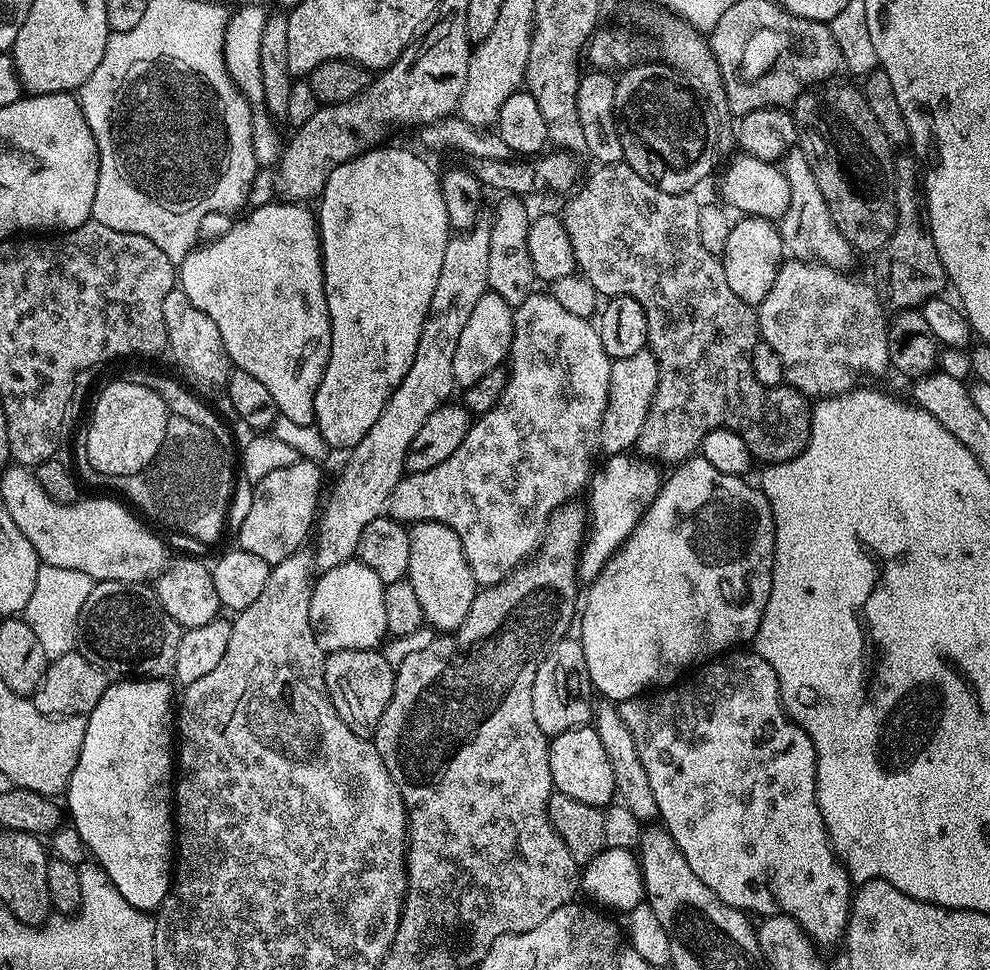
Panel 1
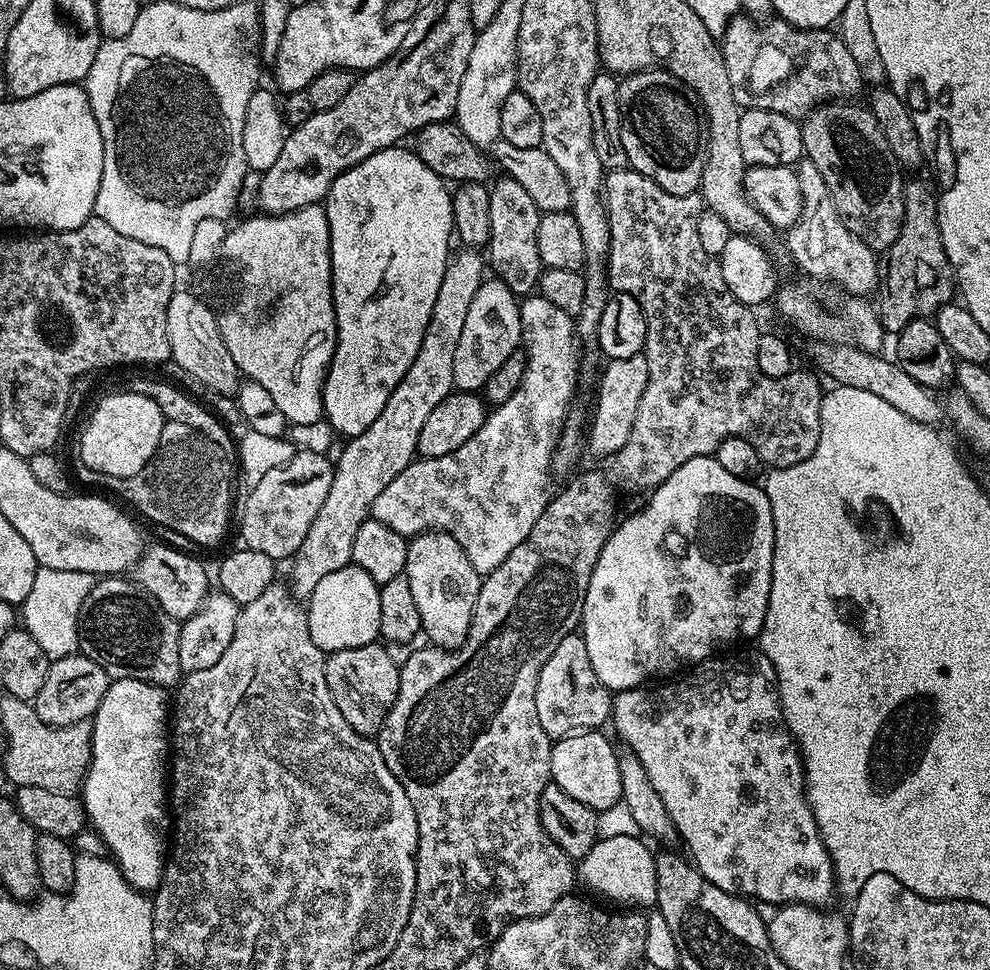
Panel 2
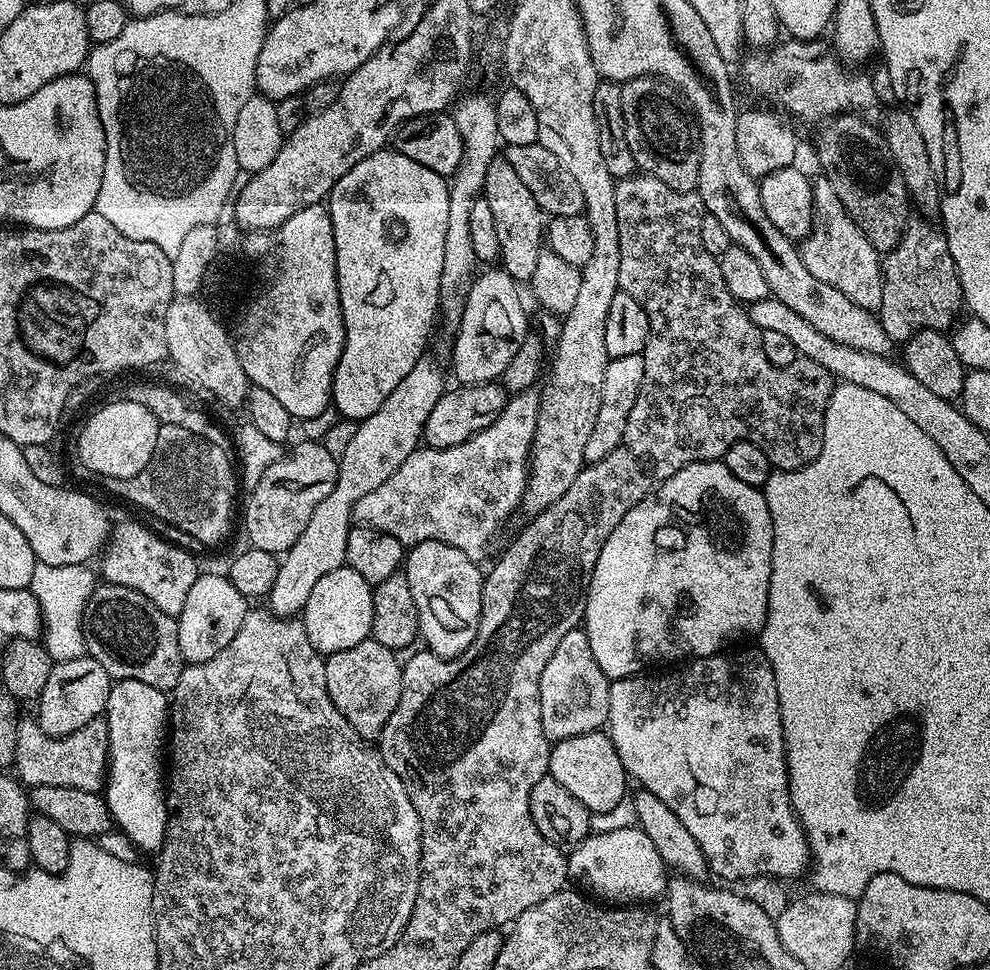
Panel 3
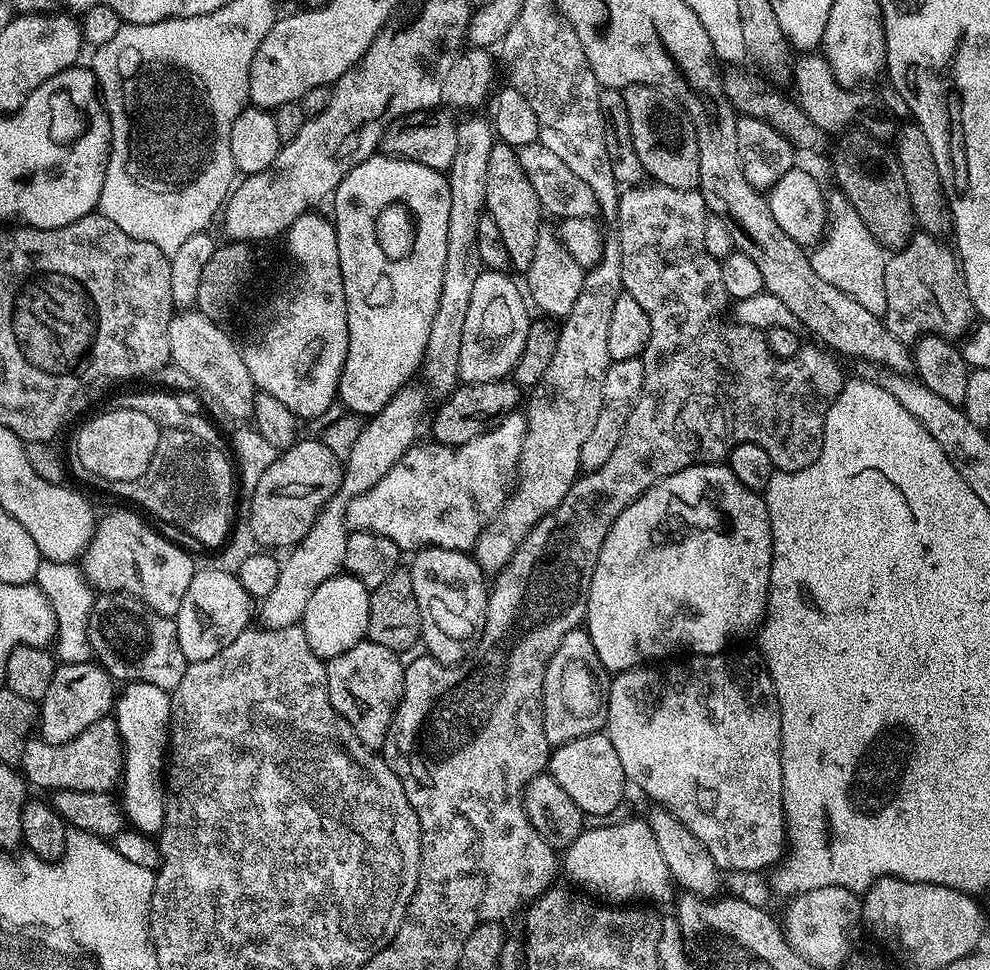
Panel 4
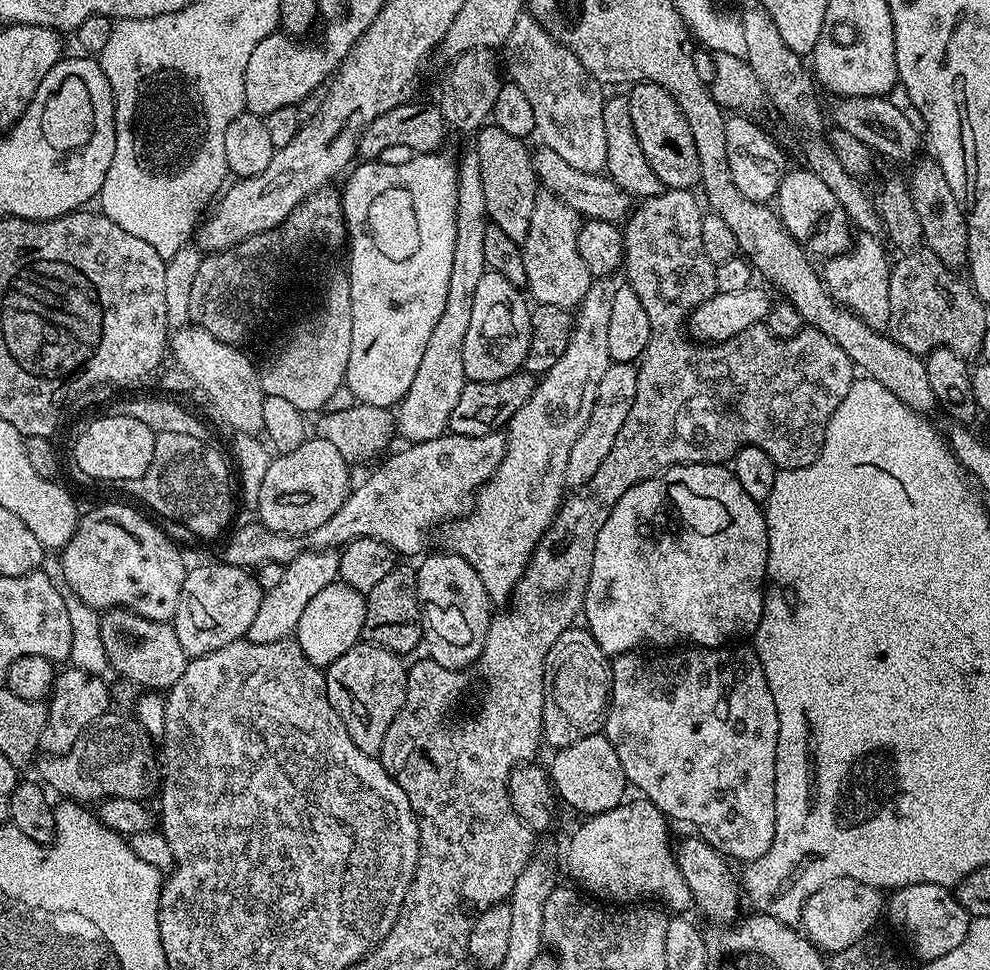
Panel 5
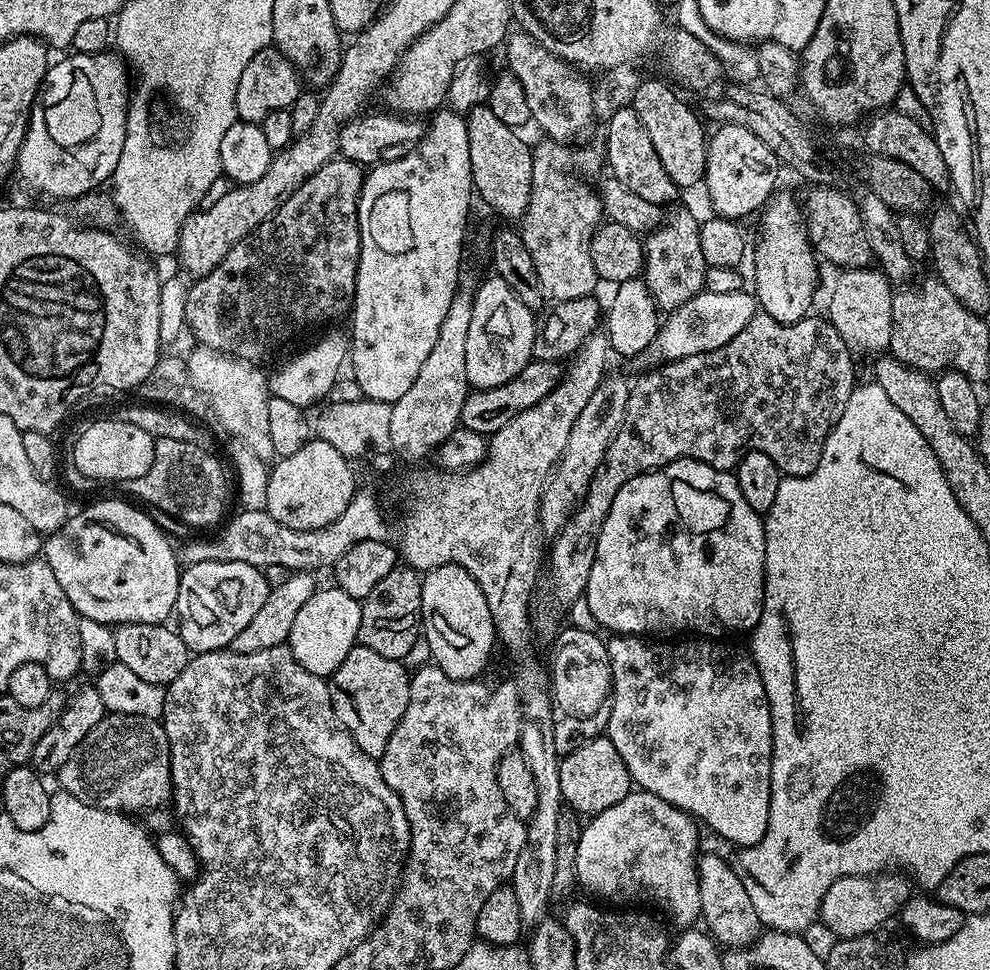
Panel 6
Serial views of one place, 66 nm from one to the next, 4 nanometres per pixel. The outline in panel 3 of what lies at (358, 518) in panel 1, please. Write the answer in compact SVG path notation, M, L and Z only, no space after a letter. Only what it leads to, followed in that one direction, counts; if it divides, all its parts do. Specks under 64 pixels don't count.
M426 354L416 363L414 370L394 386L394 394L370 414L370 418L356 424L354 438L350 438L350 446L338 457L340 469L338 482L334 482L334 490L318 502L318 510L310 517L310 523L302 534L298 534L298 542L283 553L279 561L280 569L274 586L266 597L267 607L272 615L285 618L296 618L301 615L310 602L310 593L314 585L326 578L334 570L345 567L346 538L354 526L352 511L358 502L370 490L378 490L410 454L421 447L426 418L430 418L430 410L434 410L434 402L446 391L444 372L431 355Z

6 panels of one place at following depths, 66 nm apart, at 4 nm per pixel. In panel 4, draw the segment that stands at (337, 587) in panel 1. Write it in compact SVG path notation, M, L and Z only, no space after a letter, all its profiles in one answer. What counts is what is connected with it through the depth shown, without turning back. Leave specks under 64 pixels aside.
M337 574L332 576L318 590L314 590L310 597L310 603L306 606L306 614L302 621L302 627L306 634L306 642L310 642L310 650L327 662L350 650L352 644L367 633L368 615L370 614L369 589L364 587L353 576Z

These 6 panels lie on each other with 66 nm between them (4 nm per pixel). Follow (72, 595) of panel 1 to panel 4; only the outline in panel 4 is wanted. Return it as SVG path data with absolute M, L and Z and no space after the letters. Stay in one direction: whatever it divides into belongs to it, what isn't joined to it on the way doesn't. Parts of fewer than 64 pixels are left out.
M41 559L35 584L46 593L55 612L57 636L54 650L57 659L65 664L86 664L93 659L89 644L89 618L95 595L85 580L83 571L75 563L60 563Z

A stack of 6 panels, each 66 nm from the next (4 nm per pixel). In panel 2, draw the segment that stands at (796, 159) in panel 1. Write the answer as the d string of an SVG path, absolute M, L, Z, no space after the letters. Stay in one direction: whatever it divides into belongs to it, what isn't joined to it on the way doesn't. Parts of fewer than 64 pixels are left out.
M804 158L795 165L795 170L798 178L798 190L802 190L804 197L802 198L802 210L795 226L787 229L786 232L788 252L792 255L793 262L808 276L821 276L824 280L833 280L848 296L871 297L871 292L875 293L882 284L882 268L879 263L876 265L877 253L873 252L870 246L866 246L866 242L862 242L854 234L850 234L850 230L846 230L846 224L842 222L842 218L826 190L826 182L822 182L822 174L818 174L818 166L814 166L814 162Z

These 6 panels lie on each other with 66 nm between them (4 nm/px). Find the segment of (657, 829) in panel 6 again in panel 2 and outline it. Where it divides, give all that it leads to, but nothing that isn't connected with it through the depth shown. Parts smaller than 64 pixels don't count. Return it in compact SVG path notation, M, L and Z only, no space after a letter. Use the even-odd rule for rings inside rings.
M639 835L608 836L597 839L596 845L578 862L578 880L585 884L593 897L616 906L640 906L636 904L655 905L658 894L656 881L656 858L653 849L643 844L645 841ZM640 840L641 841L640 841ZM596 895L596 896L595 896ZM604 899L604 900L603 900ZM612 903L612 904L611 904ZM620 903L620 904L616 904Z

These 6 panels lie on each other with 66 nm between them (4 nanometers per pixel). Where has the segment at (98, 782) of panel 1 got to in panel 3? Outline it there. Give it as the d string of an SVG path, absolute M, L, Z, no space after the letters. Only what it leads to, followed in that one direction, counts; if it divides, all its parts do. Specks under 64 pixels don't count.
M117 680L112 685L112 693L108 699L106 719L108 722L108 767L106 769L106 787L103 789L102 795L105 802L108 804L113 825L115 825L119 831L123 832L124 836L136 845L141 853L159 853L160 847L164 845L164 835L166 834L166 826L168 825L168 801L166 799L166 729L170 724L169 697L165 695L165 693L158 691L154 686L146 686L146 682Z

